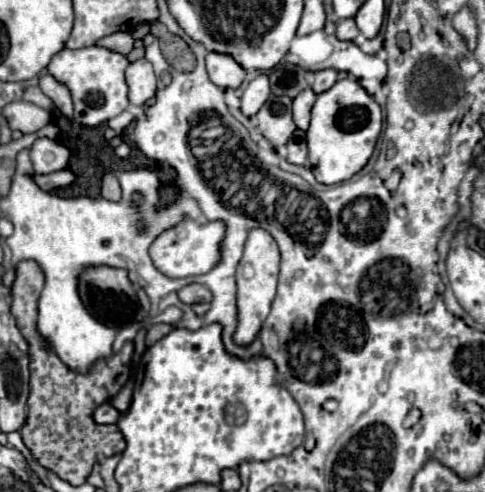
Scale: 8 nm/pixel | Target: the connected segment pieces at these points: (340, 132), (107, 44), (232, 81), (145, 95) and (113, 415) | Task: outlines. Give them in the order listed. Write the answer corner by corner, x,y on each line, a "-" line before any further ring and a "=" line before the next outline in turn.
338,80
330,90
318,94
306,132
308,162
316,180
322,184
338,184
360,172
374,152
380,130
382,110
356,80
=
120,31
114,32
114,34
110,34
110,36
100,38
96,44
102,46
102,48
108,48
108,50
112,50
112,52
128,54
128,52
132,50
132,46
134,46
134,40
132,40
132,36
130,36
127,31
=
208,52
206,54
206,68
208,68
210,80
216,86
222,86
224,90
238,88
246,76
246,70
230,54
=
146,58
132,62
126,68
126,84
130,88
130,102
134,106
144,106
156,94
156,76
152,72
152,64
=
104,402
104,404
98,406
96,412
94,412
94,420
96,420
98,424
114,424
114,422
118,422
120,418
122,418
120,410
116,410
110,402

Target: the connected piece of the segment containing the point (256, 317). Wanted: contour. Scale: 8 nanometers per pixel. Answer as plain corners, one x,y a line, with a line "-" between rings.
252,228
248,232
246,244
244,244
244,256
238,264
236,282
238,282
238,330
234,334
236,344
250,344
254,336
260,332
262,322
266,320
266,314
270,312
270,304
276,294
276,282
278,282
278,264
280,264
280,250
272,234
264,228

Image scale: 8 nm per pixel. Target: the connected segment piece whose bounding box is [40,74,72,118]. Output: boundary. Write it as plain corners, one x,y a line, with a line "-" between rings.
42,74
40,76
40,90
54,102
54,106
64,114
64,116
72,116
72,98
68,88
58,82
54,76
50,74

